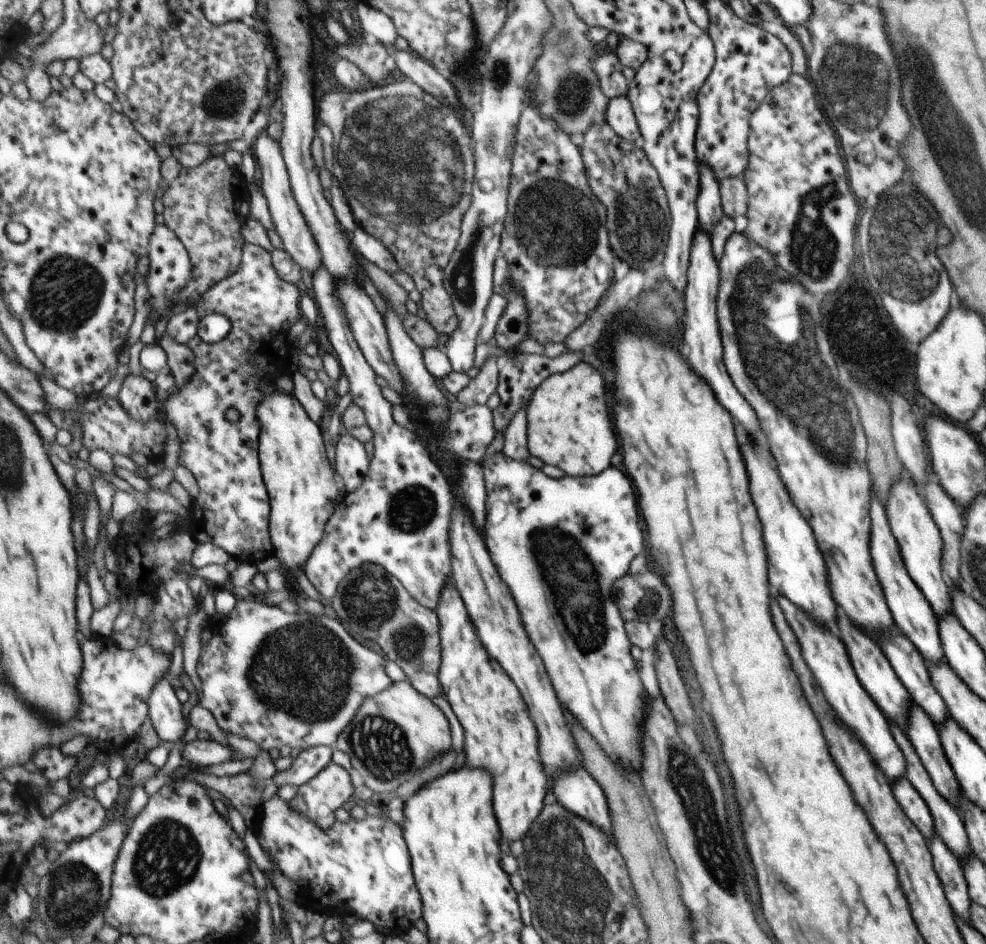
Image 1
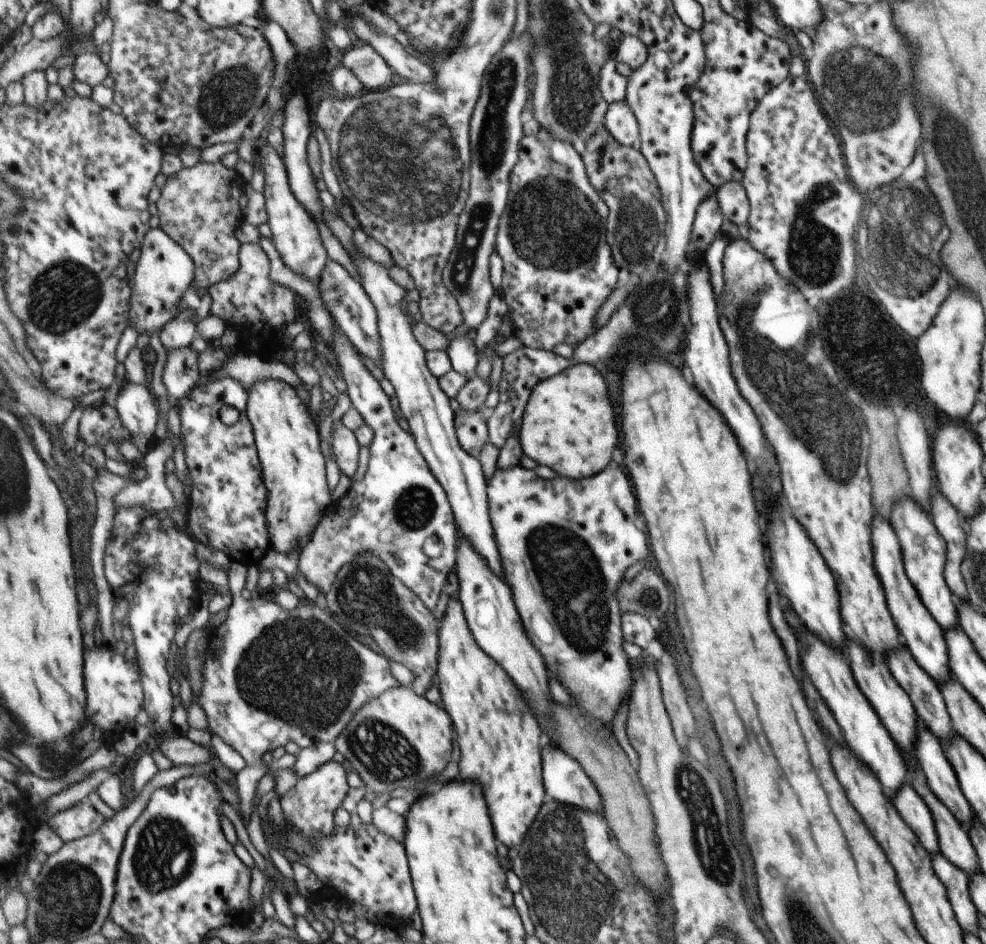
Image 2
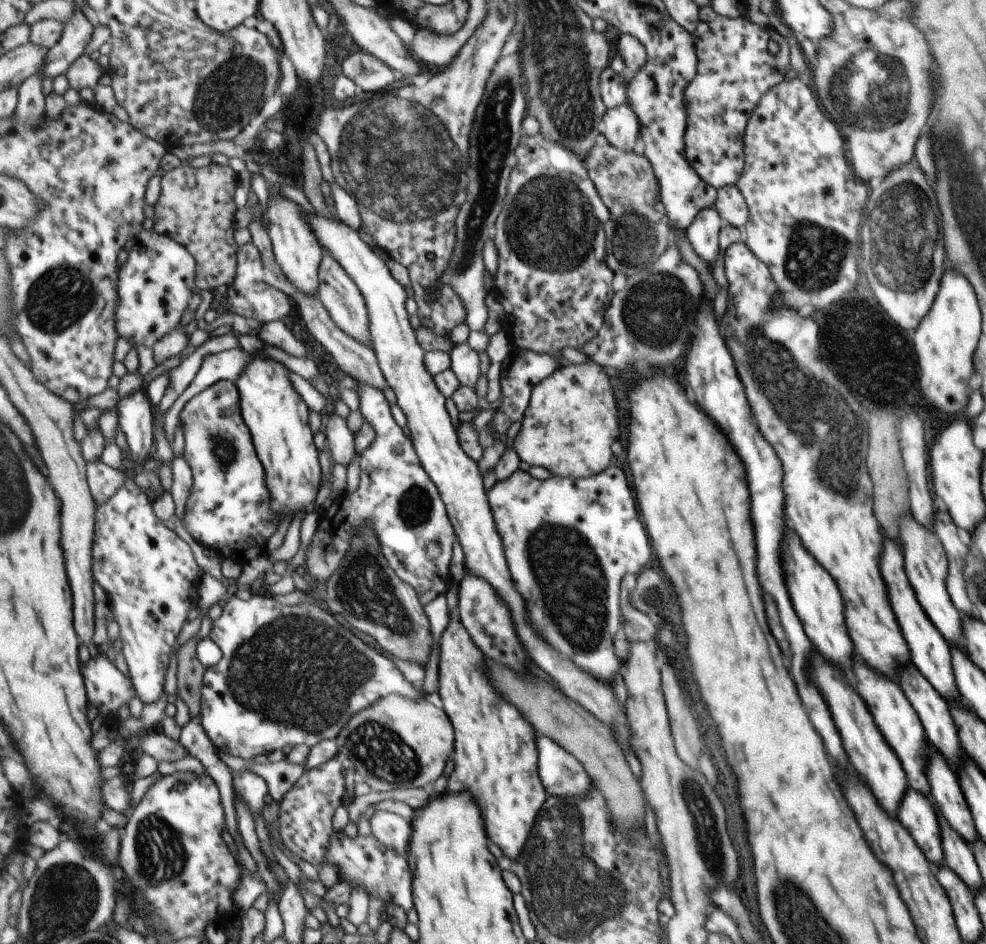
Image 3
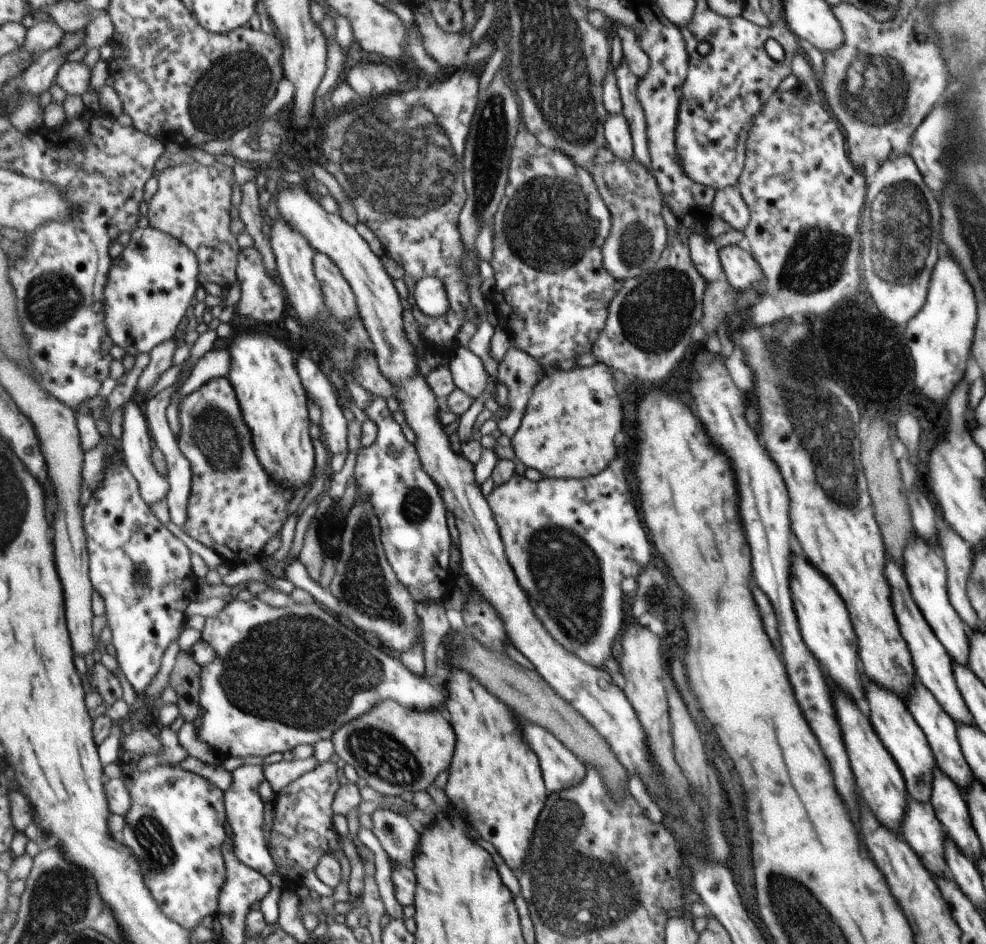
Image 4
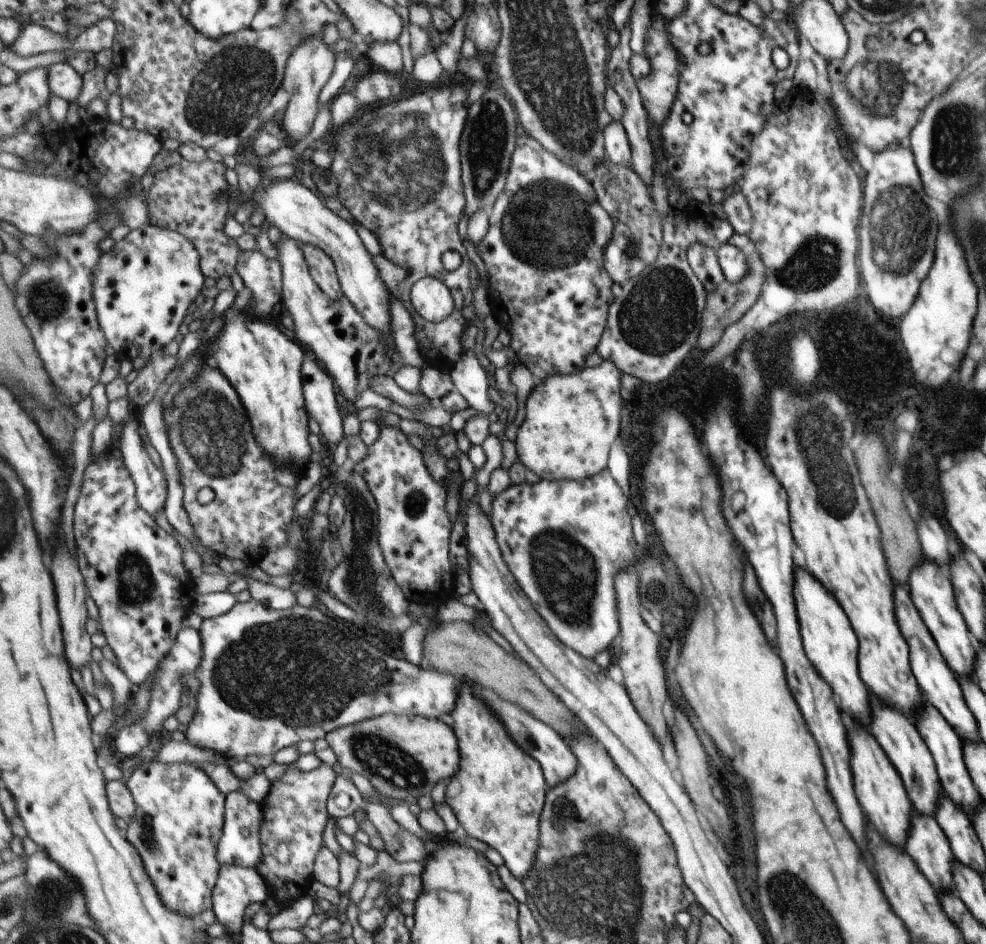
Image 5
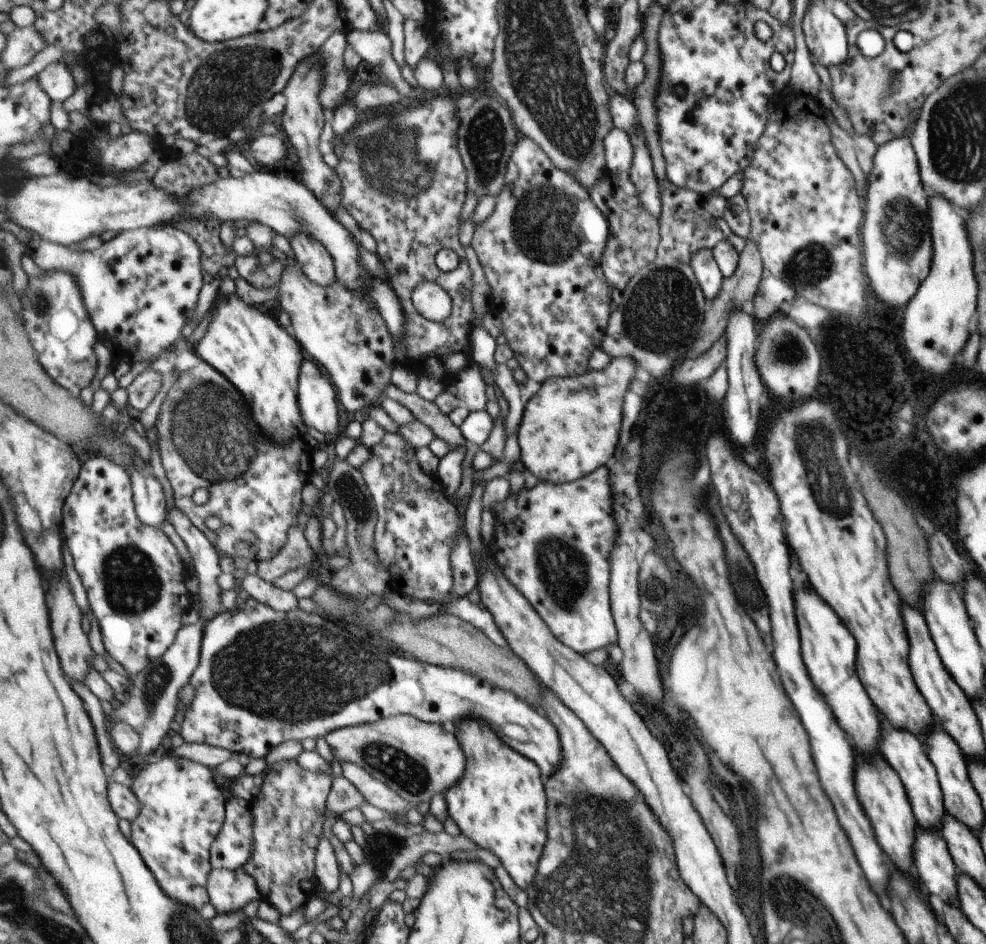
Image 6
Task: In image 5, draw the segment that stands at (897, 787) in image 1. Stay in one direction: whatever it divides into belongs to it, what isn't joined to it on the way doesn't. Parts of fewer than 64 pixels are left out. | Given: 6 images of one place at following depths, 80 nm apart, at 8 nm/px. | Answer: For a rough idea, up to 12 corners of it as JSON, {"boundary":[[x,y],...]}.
{"boundary":[[913,812],[907,852],[941,893],[953,891],[949,840],[931,815]]}

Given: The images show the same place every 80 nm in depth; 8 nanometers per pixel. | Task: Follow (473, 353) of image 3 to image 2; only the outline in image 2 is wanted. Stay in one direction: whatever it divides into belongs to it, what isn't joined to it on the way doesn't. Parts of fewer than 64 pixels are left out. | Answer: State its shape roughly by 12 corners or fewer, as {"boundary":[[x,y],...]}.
{"boundary":[[509,36],[470,124],[470,199],[444,283],[468,329],[450,341],[476,376],[467,336],[487,318],[489,258],[525,136],[533,44]]}

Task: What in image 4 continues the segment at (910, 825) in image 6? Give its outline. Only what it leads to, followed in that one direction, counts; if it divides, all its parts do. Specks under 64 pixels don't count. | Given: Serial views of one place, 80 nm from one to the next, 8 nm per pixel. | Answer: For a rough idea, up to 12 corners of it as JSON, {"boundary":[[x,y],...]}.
{"boundary":[[835,696],[855,784],[883,826],[899,830],[906,783],[869,718]]}

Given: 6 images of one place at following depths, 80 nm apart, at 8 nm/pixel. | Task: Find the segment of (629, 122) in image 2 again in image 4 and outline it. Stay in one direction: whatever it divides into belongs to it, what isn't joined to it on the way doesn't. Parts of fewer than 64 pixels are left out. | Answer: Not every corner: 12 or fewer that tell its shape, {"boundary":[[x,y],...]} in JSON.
{"boundary":[[622,110],[605,122],[605,146],[623,160],[633,158],[632,138]]}

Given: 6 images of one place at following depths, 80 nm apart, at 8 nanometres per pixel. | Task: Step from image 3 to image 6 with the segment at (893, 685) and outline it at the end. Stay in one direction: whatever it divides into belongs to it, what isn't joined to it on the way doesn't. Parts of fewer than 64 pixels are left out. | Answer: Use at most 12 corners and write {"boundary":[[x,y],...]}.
{"boundary":[[883,728],[883,758],[917,826],[939,830],[940,786],[929,754],[906,730]]}

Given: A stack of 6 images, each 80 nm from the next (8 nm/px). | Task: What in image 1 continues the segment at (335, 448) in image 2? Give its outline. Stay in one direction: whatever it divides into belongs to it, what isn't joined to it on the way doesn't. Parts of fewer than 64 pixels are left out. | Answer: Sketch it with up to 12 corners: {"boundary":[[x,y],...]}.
{"boundary":[[349,432],[338,438],[335,469],[347,493],[370,472],[362,441]]}

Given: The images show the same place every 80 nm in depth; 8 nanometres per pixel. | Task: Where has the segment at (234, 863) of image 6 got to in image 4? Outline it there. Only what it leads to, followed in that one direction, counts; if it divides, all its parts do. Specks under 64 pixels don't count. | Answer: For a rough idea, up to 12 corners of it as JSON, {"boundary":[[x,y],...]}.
{"boundary":[[261,765],[231,772],[226,813],[241,862],[272,889],[261,901],[269,927],[279,922],[286,890],[265,843]]}

